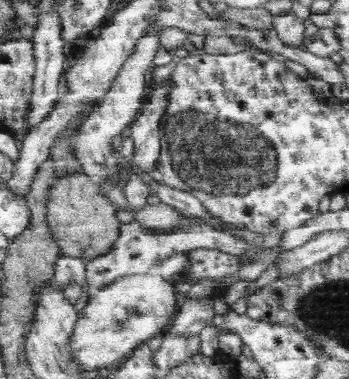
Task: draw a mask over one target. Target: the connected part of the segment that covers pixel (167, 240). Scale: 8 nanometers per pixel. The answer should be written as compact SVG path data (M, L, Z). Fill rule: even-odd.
M133 219L129 223L121 223L120 239L115 241L114 249L110 253L102 257L96 257L93 261L85 262L86 280L88 280L92 291L99 290L122 277L149 273L150 269L156 266L157 263L170 258L176 253L204 248L216 249L234 256L240 256L247 251L248 247L250 247L249 244L242 239L226 232L220 232L220 230L214 230L208 224L190 224L179 230L174 230L172 233L160 234L138 226L138 222Z

